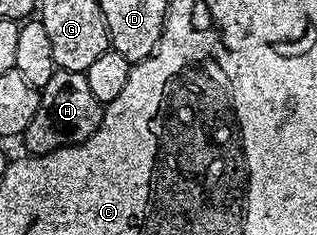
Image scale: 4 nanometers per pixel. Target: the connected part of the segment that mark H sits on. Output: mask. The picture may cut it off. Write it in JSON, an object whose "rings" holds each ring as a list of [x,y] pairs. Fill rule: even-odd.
{"rings":[[[56,68],[55,74],[45,83],[39,95],[37,115],[33,123],[21,134],[21,142],[28,154],[51,153],[54,149],[65,149],[69,145],[79,145],[97,131],[103,118],[105,106],[93,96],[86,73]]]}

